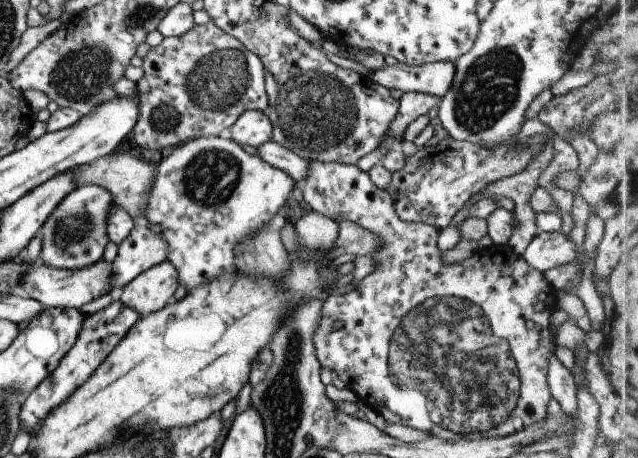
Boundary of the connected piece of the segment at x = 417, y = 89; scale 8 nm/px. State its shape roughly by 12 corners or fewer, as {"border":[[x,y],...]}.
{"border":[[397,63],[367,79],[389,91],[443,98],[454,64]]}

